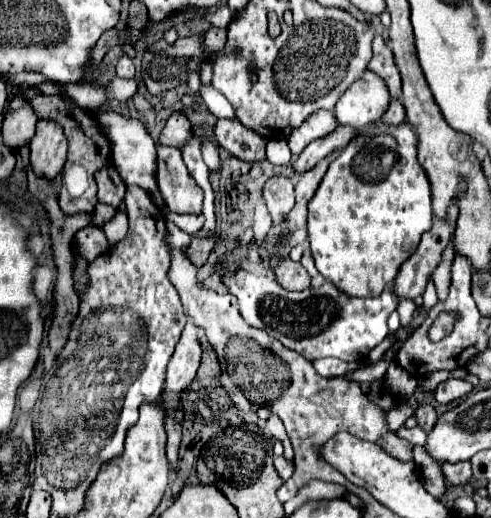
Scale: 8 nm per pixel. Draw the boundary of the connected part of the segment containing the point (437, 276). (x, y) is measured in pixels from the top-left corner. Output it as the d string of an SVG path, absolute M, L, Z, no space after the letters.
M447 245L443 249L443 255L441 255L439 265L433 269L433 281L435 281L435 287L437 287L439 299L445 299L447 289L449 289L449 267L451 267L453 255L455 255L455 249L451 245Z

